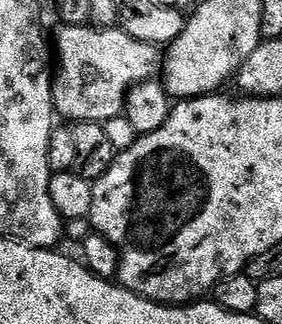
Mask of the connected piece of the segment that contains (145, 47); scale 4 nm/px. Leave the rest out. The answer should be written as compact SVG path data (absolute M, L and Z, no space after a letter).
M58 25L57 71L51 74L53 109L70 123L105 123L123 113L125 101L133 86L158 77L163 66L160 49L143 40L135 40L120 28L98 28L96 25Z

